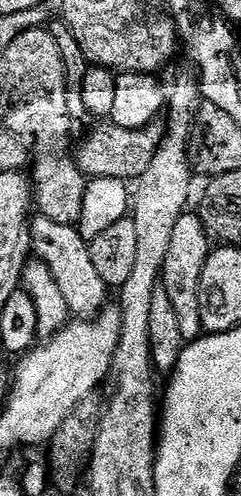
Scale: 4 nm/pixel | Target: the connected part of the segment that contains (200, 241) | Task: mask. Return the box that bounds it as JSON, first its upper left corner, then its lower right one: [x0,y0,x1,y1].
[162,212,210,343]

